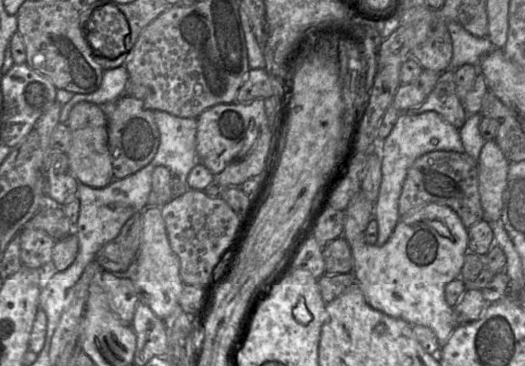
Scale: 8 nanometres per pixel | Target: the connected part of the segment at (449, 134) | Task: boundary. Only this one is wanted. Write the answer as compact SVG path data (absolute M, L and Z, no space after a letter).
M427 111L418 115L401 114L398 117L390 134L384 141L378 142L382 160L382 177L373 217L378 223L376 246L382 246L389 240L400 220L399 198L408 171L414 162L424 154L434 151L466 152L472 158L478 160L486 142L479 131L482 118L481 113L469 114L464 125L458 129L435 111Z

